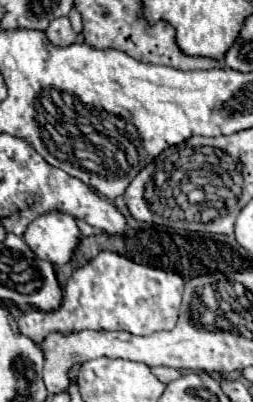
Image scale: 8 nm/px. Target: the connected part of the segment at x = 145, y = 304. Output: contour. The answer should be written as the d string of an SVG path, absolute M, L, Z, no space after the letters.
M101 252L97 258L87 262L85 266L77 268L73 276L65 284L63 292L63 302L57 310L43 312L43 310L27 310L19 318L19 330L35 340L37 344L49 334L49 332L79 332L85 328L91 330L127 330L137 336L147 336L159 330L173 330L177 324L177 314L181 306L181 296L183 296L183 278L175 272L165 272L159 268L143 266L137 264L125 256L119 256L115 252Z

